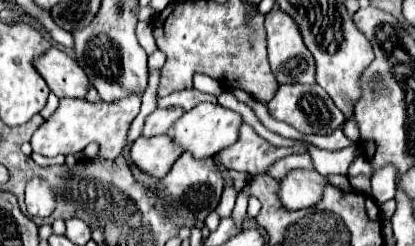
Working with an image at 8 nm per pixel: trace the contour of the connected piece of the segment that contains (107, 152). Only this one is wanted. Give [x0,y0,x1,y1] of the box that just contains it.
[31,92,141,158]

